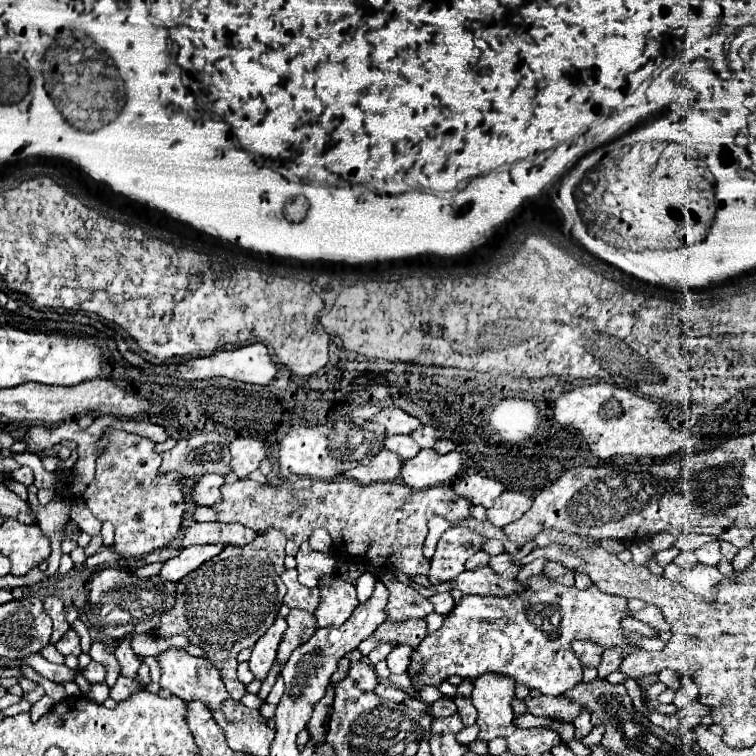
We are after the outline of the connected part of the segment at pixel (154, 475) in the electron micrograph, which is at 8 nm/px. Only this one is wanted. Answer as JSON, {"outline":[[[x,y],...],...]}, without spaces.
{"outline":[[[107,428],[97,440],[97,472],[95,480],[75,496],[71,484],[75,482],[75,470],[59,470],[59,482],[55,492],[59,496],[69,494],[67,500],[83,500],[85,506],[101,522],[109,520],[115,526],[115,552],[123,558],[143,558],[157,548],[177,544],[183,534],[185,520],[185,496],[183,496],[183,478],[177,472],[159,472],[161,454],[155,452],[157,442],[129,432],[119,432]]]}

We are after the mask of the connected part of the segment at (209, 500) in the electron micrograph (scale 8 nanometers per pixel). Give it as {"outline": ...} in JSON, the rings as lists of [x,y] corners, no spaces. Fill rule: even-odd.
{"outline":[[[205,474],[199,478],[195,486],[195,502],[197,504],[219,504],[221,498],[221,486],[225,484],[225,476],[215,476],[215,474]]]}

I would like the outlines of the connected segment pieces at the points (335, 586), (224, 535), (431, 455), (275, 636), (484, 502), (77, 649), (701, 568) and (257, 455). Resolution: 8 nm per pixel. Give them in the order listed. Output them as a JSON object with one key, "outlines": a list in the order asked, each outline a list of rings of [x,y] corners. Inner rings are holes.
{"outlines":[[[[335,572],[331,576],[323,576],[317,588],[321,590],[321,602],[313,612],[317,620],[317,628],[341,626],[351,616],[353,608],[359,604],[355,586],[345,582],[341,574]]],[[[199,522],[185,530],[181,546],[195,544],[249,544],[257,536],[255,530],[243,528],[243,524],[219,524],[219,522]]],[[[423,448],[415,458],[403,462],[401,478],[405,480],[407,486],[423,490],[445,480],[451,480],[461,472],[461,468],[463,458],[459,452],[449,452],[441,456],[431,448]]],[[[277,616],[275,622],[271,624],[271,628],[267,628],[267,632],[255,642],[251,658],[249,658],[249,670],[255,674],[255,678],[265,680],[271,664],[275,662],[277,648],[279,648],[279,642],[281,642],[281,636],[285,630],[287,630],[285,618]]],[[[473,474],[473,476],[463,476],[461,480],[457,480],[453,484],[453,490],[459,496],[469,496],[473,500],[473,504],[481,504],[485,508],[491,508],[491,504],[505,490],[505,486],[493,478]]],[[[69,628],[69,632],[57,642],[57,646],[55,646],[63,656],[67,656],[67,654],[75,654],[75,656],[79,656],[81,654],[81,644],[79,644],[79,634],[73,630],[73,628]]],[[[699,562],[691,570],[685,570],[683,584],[693,594],[697,594],[703,600],[711,602],[713,600],[713,586],[717,586],[721,580],[723,580],[723,574],[717,568]]],[[[235,438],[231,442],[231,470],[235,478],[247,478],[265,458],[265,446],[255,438]]]]}

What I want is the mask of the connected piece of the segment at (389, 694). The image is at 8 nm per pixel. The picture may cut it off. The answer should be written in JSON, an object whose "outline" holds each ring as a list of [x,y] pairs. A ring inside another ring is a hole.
{"outline":[[[381,682],[381,684],[375,688],[375,694],[379,694],[381,698],[387,698],[387,700],[391,700],[391,702],[403,702],[403,700],[411,698],[409,692],[401,690],[401,688],[395,688],[395,686],[391,686],[391,684],[385,684],[385,682]]]}

